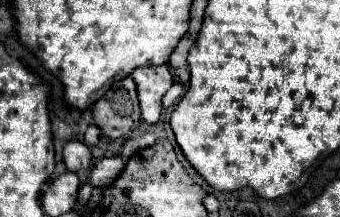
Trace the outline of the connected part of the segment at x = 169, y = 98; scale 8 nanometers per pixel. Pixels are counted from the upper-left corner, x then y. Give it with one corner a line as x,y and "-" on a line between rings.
178,80
166,94
164,94
164,108
172,108
172,104
182,96
184,92
184,84

